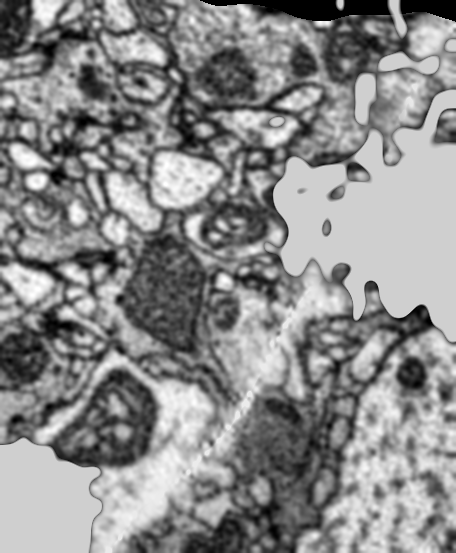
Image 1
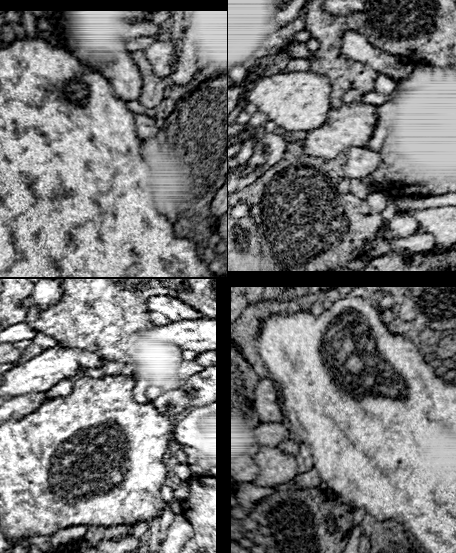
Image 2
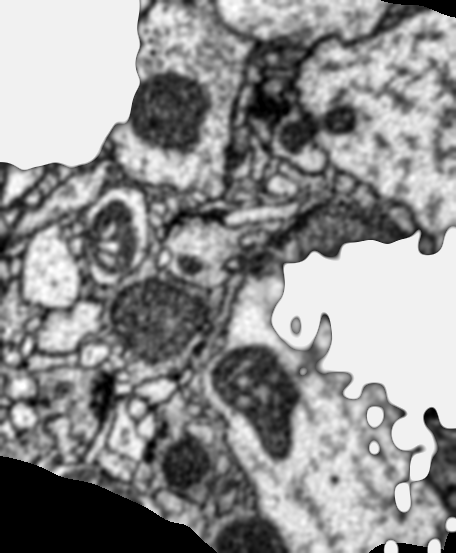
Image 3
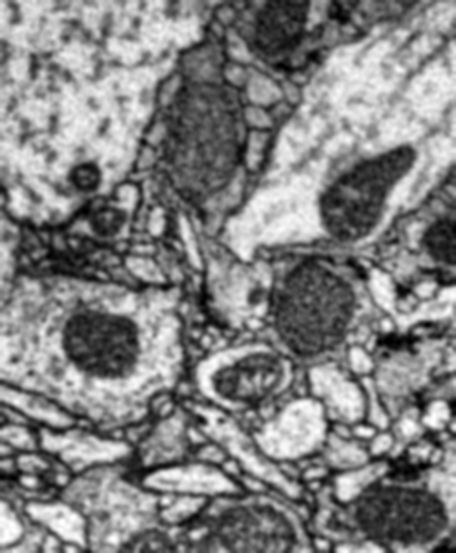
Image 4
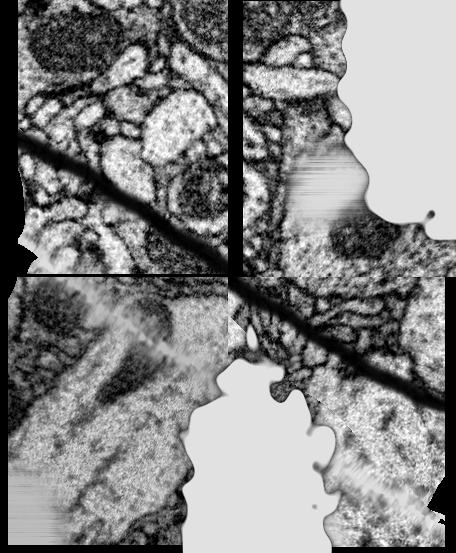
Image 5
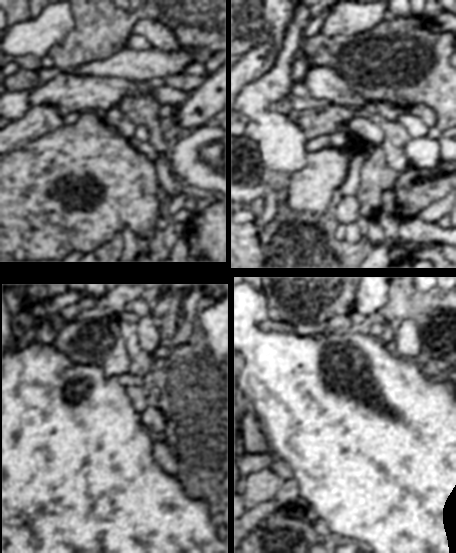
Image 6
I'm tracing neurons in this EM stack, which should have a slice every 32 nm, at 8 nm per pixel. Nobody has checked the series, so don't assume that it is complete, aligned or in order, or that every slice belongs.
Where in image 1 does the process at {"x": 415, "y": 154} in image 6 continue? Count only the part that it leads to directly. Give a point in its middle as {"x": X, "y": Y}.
{"x": 39, "y": 181}

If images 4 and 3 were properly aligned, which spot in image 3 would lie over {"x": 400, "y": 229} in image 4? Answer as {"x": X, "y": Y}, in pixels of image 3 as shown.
{"x": 209, "y": 420}

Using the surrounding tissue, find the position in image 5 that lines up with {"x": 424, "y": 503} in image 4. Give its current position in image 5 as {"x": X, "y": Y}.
{"x": 55, "y": 56}

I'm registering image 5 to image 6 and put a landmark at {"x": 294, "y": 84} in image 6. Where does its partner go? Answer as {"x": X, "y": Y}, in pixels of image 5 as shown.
{"x": 162, "y": 58}

